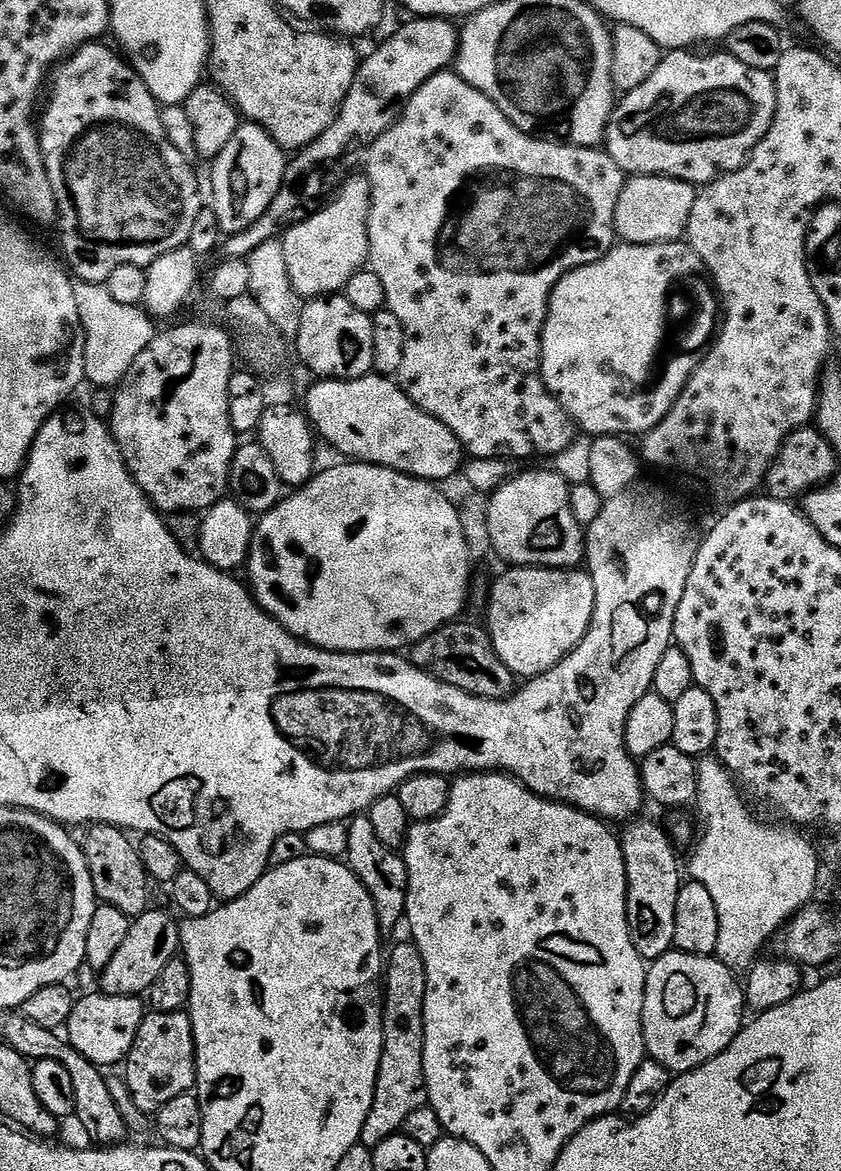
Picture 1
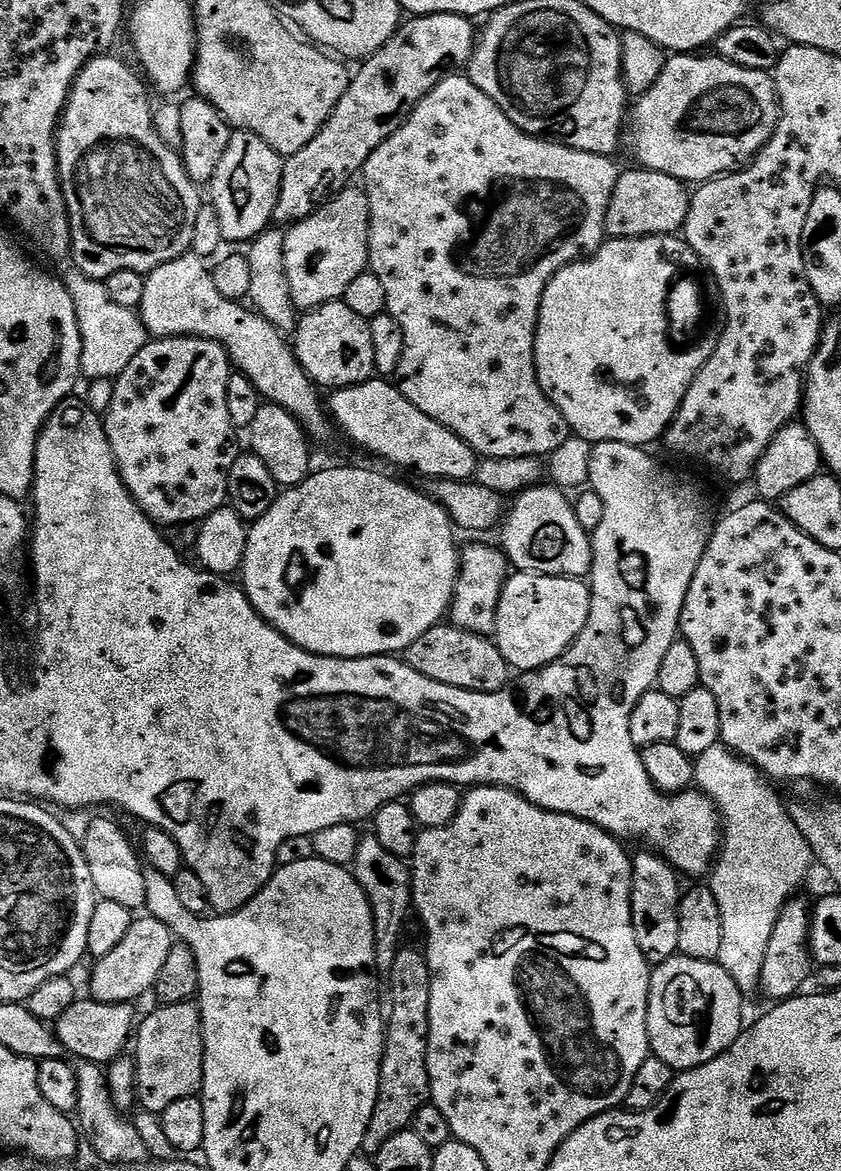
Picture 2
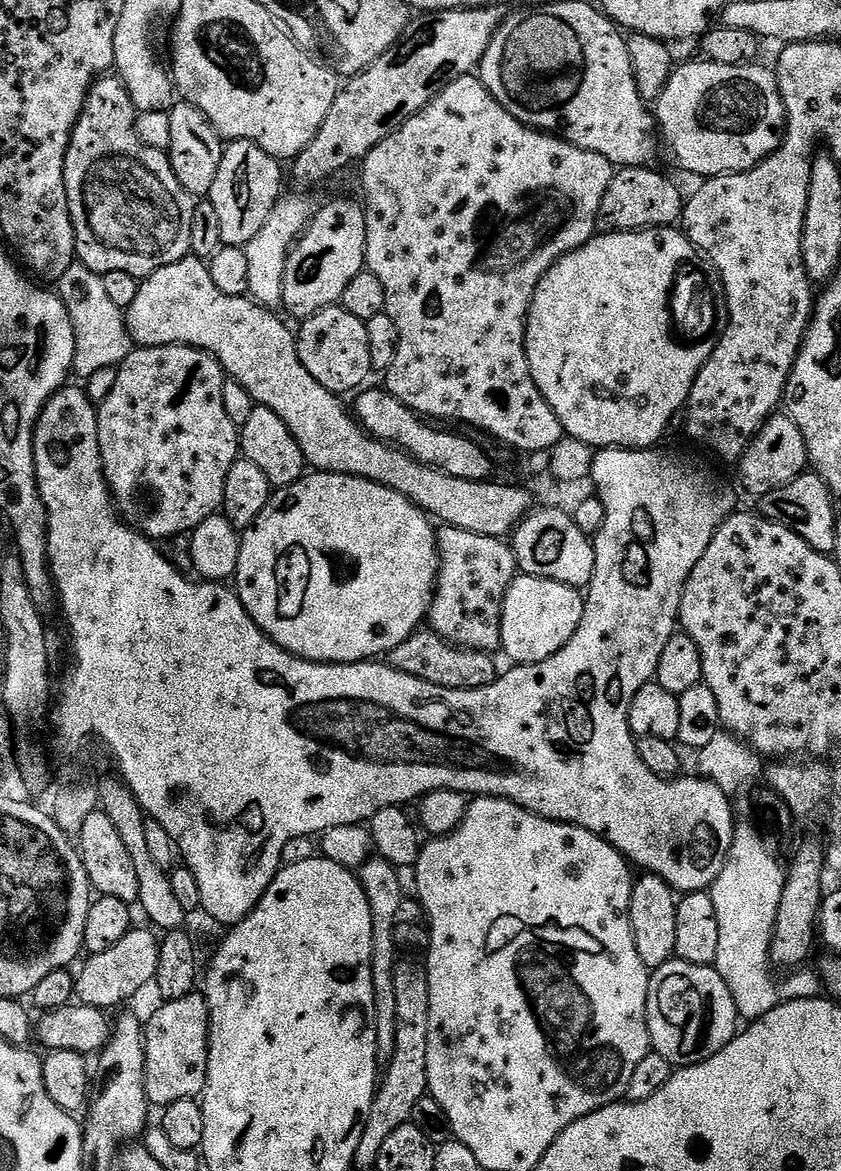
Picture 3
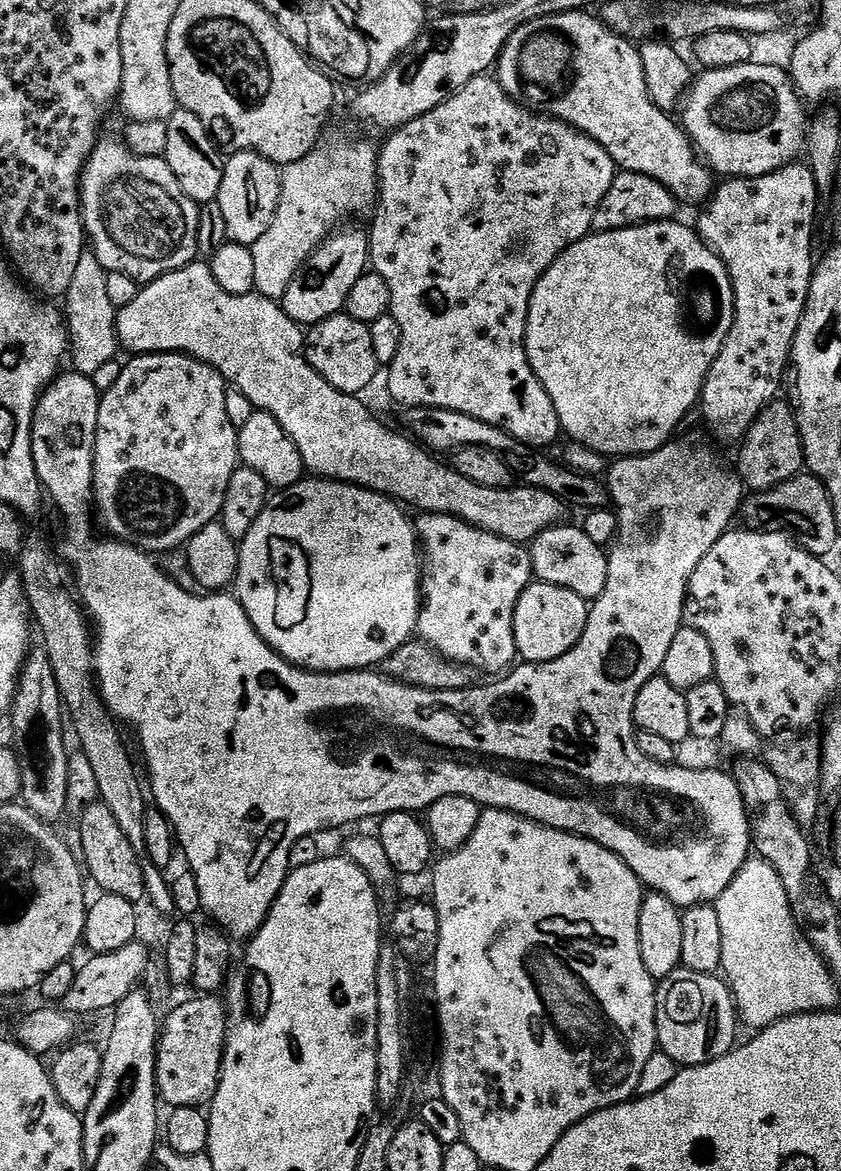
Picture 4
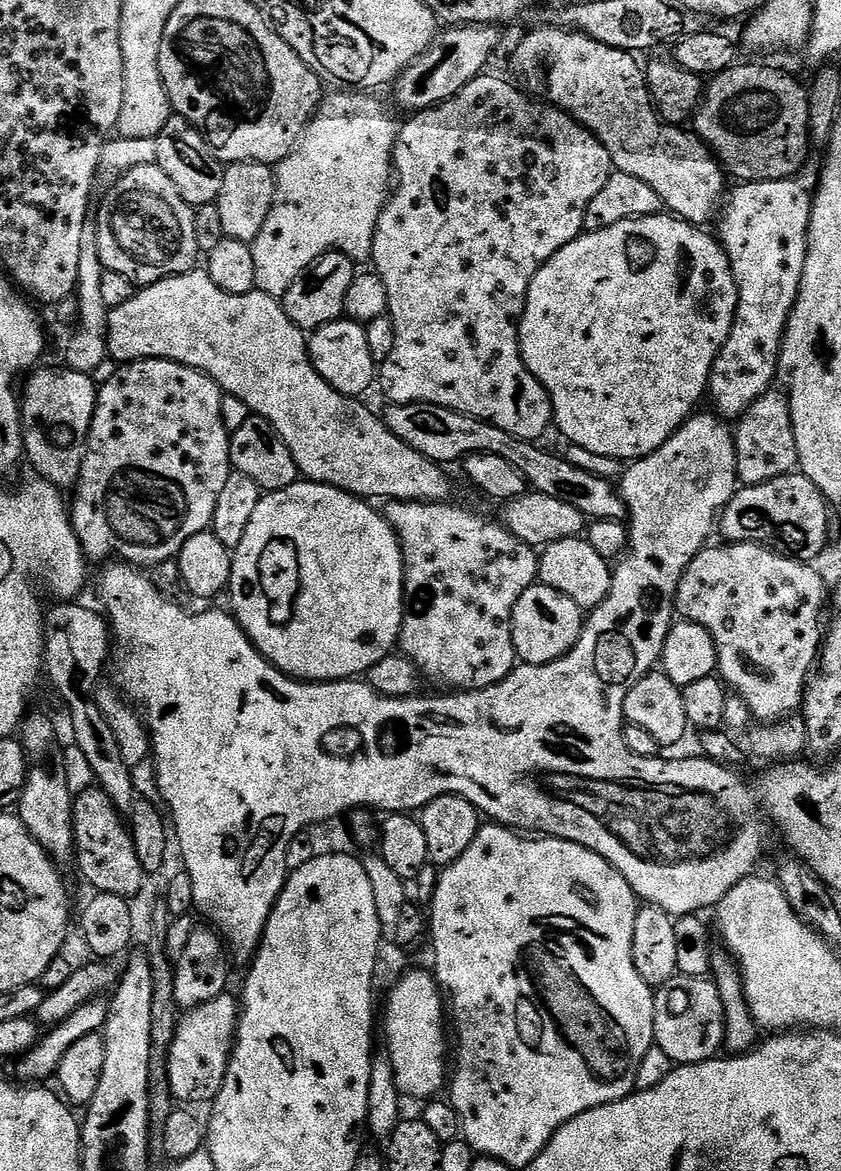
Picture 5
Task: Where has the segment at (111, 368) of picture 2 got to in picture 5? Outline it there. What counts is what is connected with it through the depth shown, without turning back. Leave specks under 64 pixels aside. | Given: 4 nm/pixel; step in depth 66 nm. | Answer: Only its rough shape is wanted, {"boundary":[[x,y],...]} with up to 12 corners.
{"boundary":[[83,220],[65,365],[93,375],[108,358],[97,222]]}

